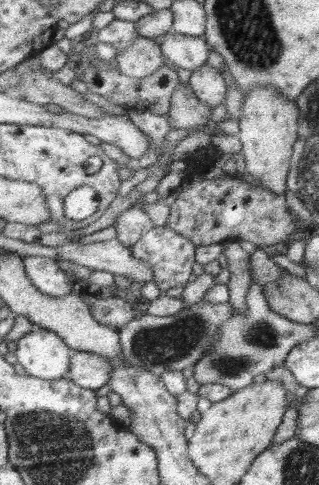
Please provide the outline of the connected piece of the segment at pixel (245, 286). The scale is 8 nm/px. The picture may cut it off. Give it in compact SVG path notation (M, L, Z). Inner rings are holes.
M232 239L226 243L226 248L223 250L229 262L229 269L231 272L231 280L228 284L229 302L240 311L242 314L249 311L248 308L248 291L252 284L252 274L250 273L250 255L242 246L240 246L240 239Z

